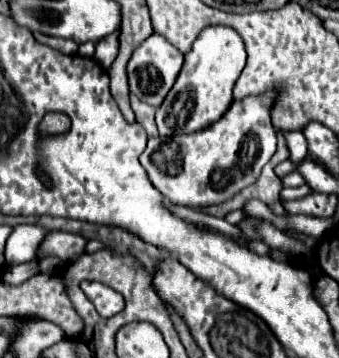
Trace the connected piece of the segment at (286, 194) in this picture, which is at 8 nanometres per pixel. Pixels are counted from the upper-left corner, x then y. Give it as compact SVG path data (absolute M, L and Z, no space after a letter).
M303 184L300 187L297 188L283 188L280 193L280 199L282 200L293 200L302 198L304 196L307 196L307 194L311 194L313 190L307 186L307 184Z

